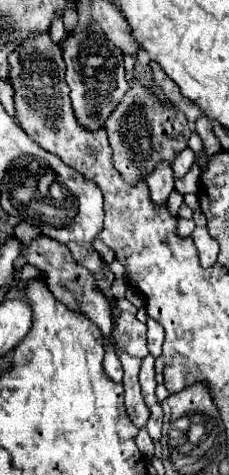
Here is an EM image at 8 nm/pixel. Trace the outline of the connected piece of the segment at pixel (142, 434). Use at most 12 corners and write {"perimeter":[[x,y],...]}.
{"perimeter":[[146,429],[138,431],[136,443],[146,459],[154,455],[154,443]]}

